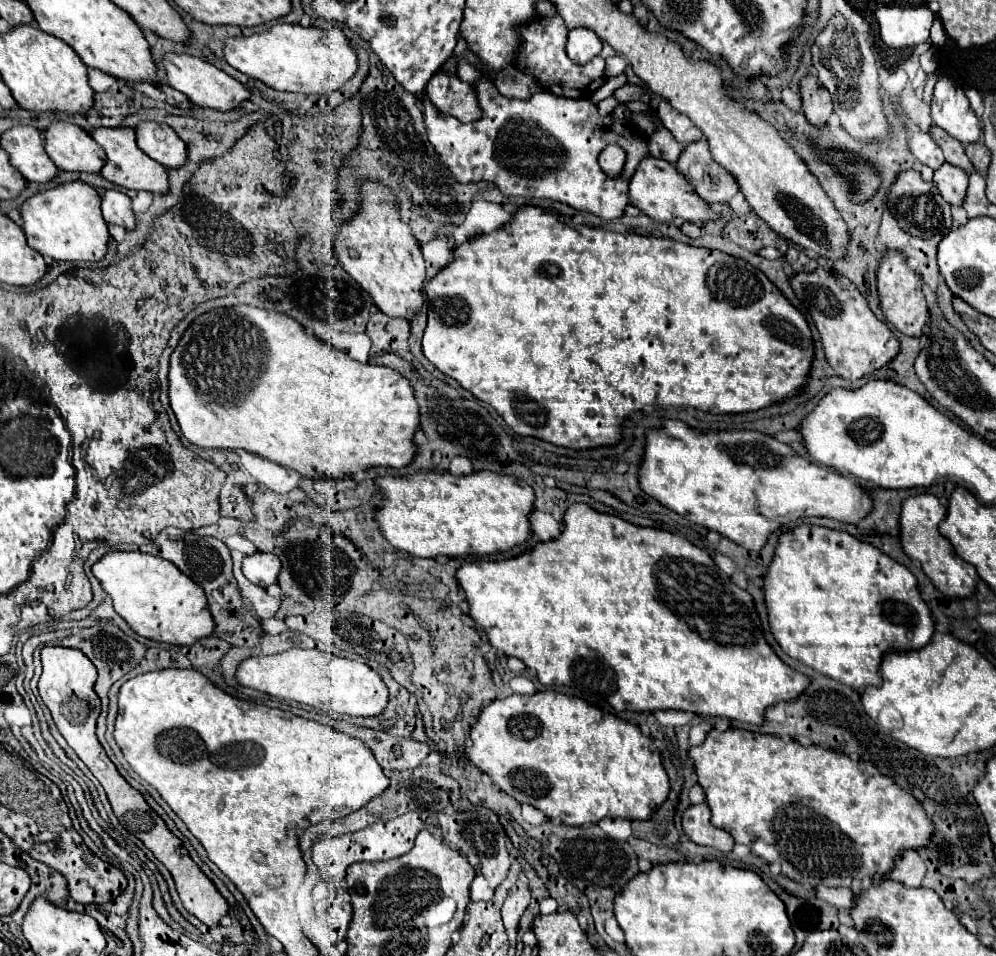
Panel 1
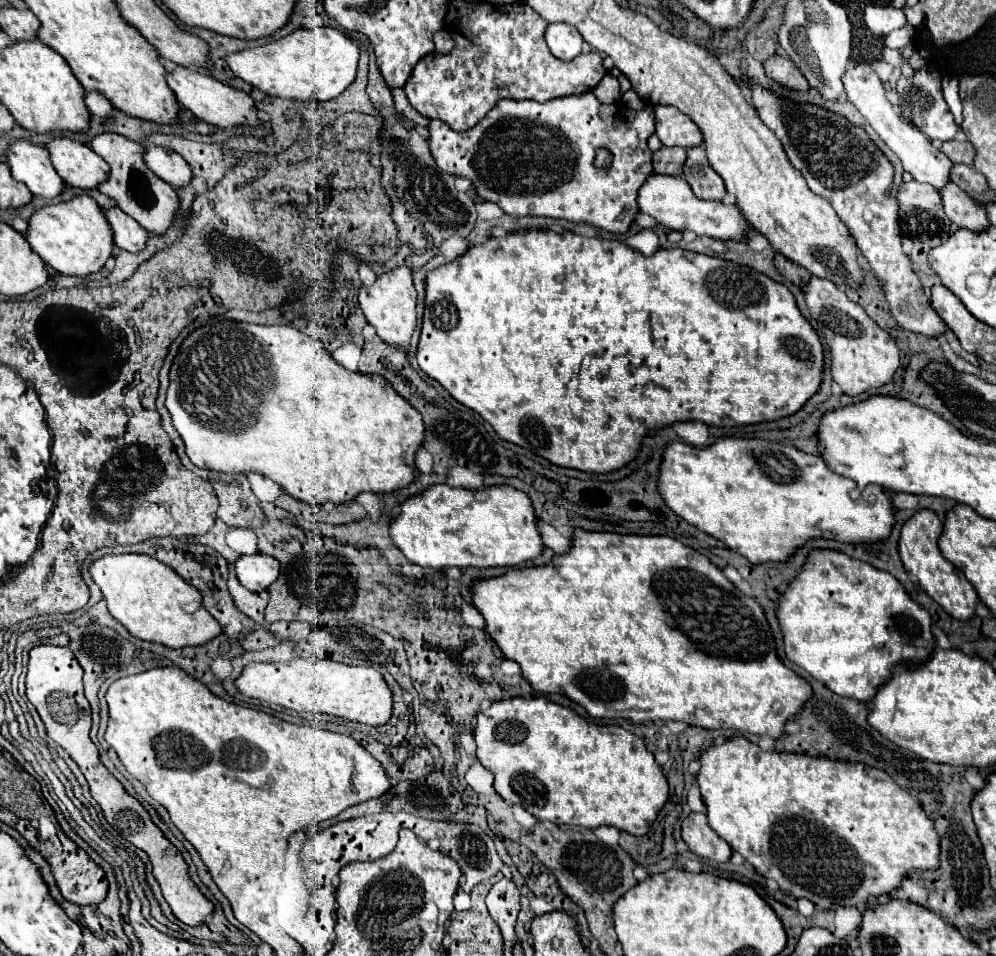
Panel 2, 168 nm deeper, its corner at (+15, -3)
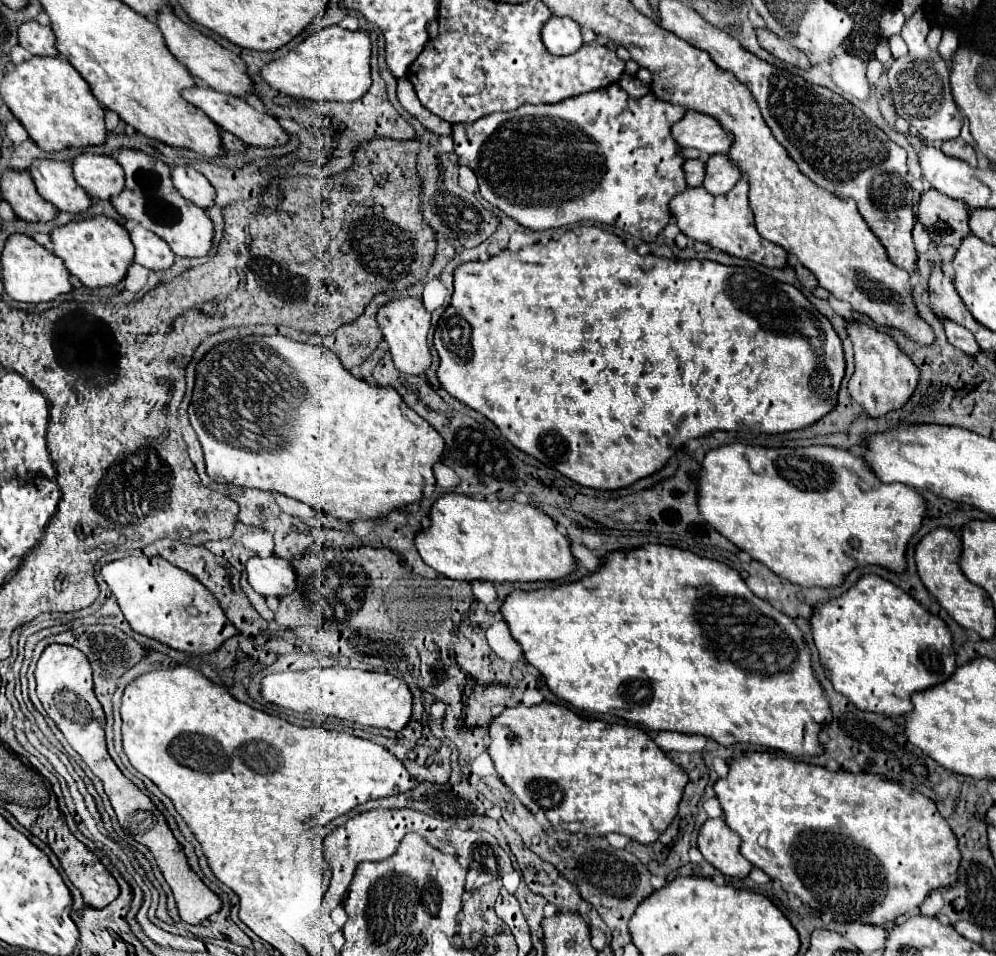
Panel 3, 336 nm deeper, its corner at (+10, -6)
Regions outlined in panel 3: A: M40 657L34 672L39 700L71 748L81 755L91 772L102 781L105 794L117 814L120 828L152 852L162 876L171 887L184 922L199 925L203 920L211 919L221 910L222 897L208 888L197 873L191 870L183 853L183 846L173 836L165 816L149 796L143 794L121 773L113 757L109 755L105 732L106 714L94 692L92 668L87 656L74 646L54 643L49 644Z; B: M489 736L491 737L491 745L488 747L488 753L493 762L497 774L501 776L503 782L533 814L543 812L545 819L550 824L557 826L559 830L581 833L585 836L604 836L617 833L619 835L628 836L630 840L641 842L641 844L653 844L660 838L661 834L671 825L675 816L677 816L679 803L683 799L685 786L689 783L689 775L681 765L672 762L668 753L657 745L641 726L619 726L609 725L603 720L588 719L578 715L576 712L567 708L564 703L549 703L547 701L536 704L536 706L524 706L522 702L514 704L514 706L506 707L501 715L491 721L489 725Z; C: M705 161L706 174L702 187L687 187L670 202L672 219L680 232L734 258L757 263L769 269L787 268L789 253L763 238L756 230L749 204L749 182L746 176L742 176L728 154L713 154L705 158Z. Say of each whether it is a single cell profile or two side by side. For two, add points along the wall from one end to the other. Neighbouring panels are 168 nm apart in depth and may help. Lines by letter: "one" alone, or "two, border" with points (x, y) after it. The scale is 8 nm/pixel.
A: one
B: one
C: two, border (742, 176), (725, 193), (715, 195), (702, 187)

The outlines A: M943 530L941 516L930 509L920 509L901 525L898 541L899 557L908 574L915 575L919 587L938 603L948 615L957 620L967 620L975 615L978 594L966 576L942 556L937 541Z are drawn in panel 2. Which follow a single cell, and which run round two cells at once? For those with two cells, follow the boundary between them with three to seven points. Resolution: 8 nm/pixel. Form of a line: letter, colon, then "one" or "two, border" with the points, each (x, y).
A: one

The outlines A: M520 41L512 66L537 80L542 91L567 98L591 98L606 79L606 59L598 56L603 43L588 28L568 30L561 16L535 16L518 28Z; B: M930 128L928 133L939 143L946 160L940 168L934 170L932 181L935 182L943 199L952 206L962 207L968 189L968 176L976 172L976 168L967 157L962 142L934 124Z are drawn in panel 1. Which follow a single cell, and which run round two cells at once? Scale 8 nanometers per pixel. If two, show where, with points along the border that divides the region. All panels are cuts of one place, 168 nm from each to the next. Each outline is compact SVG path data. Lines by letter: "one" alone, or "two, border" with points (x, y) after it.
A: two, border (568, 30), (565, 51), (575, 63), (585, 63), (597, 55)
B: two, border (946, 162), (957, 165), (969, 174)

